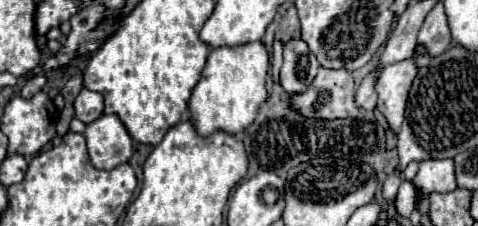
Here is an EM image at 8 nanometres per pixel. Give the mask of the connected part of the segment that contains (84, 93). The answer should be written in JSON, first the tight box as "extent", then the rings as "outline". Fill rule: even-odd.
{"extent":[74,88,104,124],"outline":[[[82,88],[74,100],[74,112],[78,120],[90,124],[104,114],[104,98],[98,92]]]}

